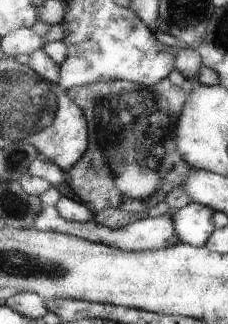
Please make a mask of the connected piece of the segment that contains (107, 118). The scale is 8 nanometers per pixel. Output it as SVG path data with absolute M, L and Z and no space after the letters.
M169 79L155 85L138 85L129 81L91 83L65 90L68 97L84 112L88 124L89 146L86 153L67 171L68 186L93 214L113 207L128 213L145 213L157 206L173 188L186 184L192 167L176 146L173 133L184 110L187 94Z

